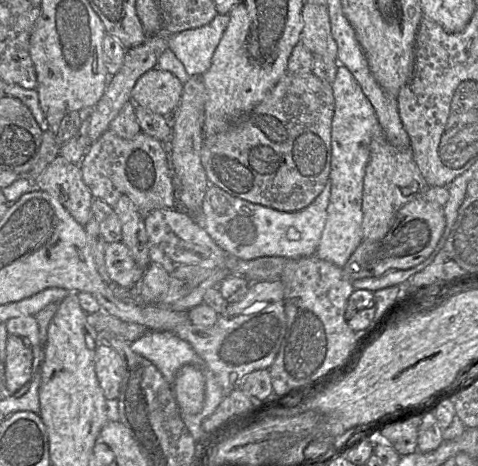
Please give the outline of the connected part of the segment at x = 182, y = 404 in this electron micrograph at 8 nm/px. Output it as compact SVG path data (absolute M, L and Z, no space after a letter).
M186 364L176 373L172 390L180 413L194 415L199 413L205 401L205 377L202 371Z

